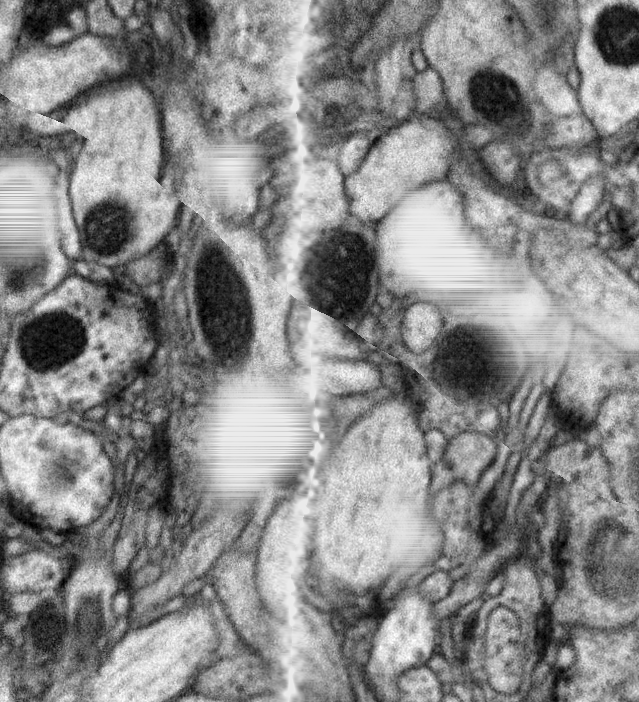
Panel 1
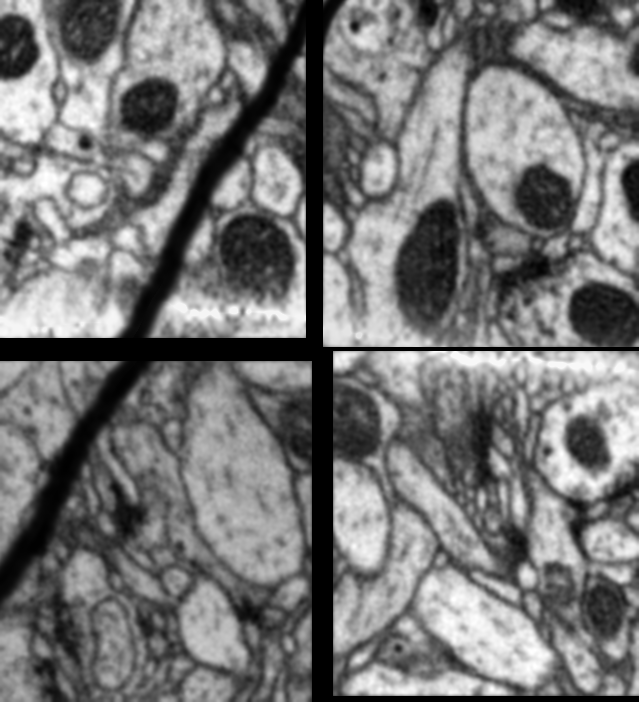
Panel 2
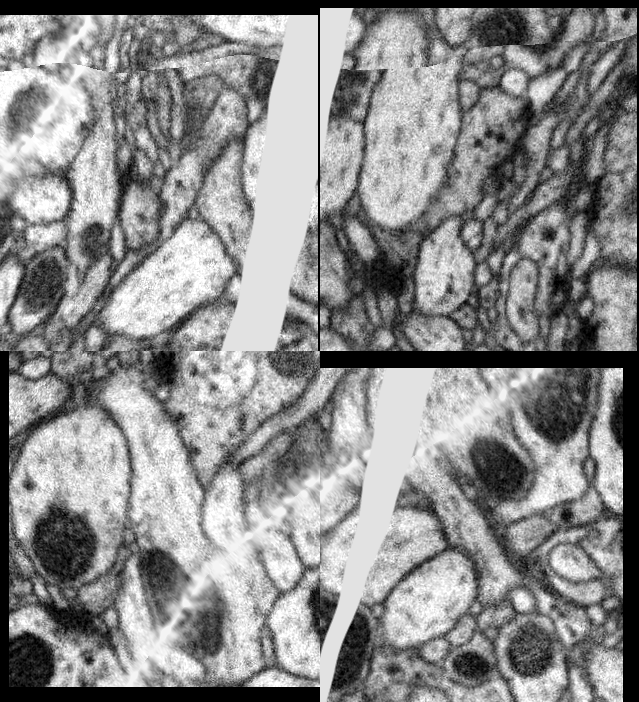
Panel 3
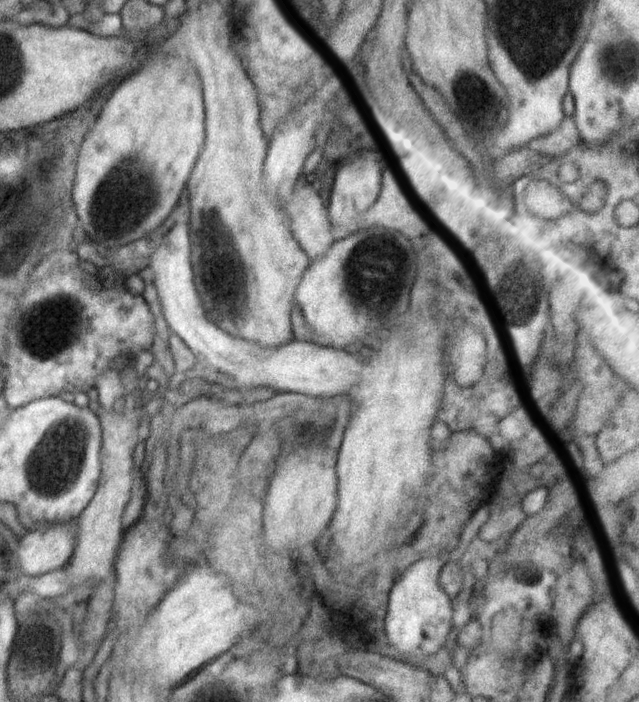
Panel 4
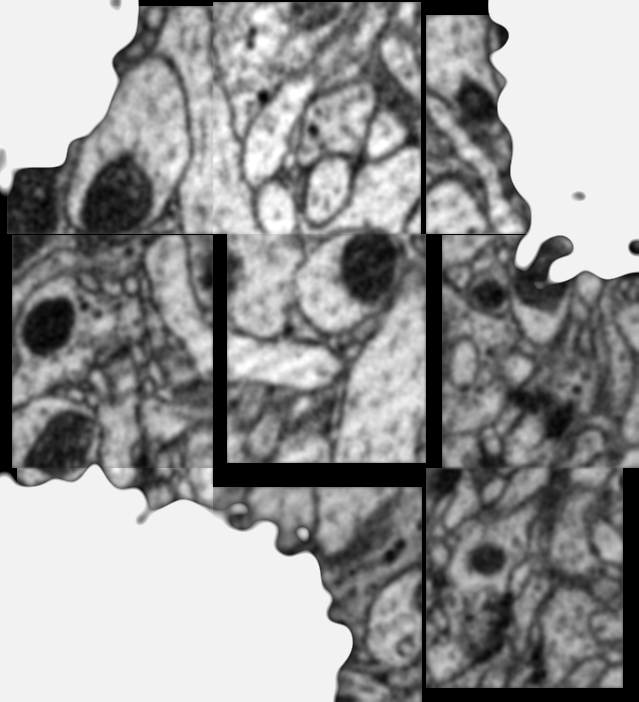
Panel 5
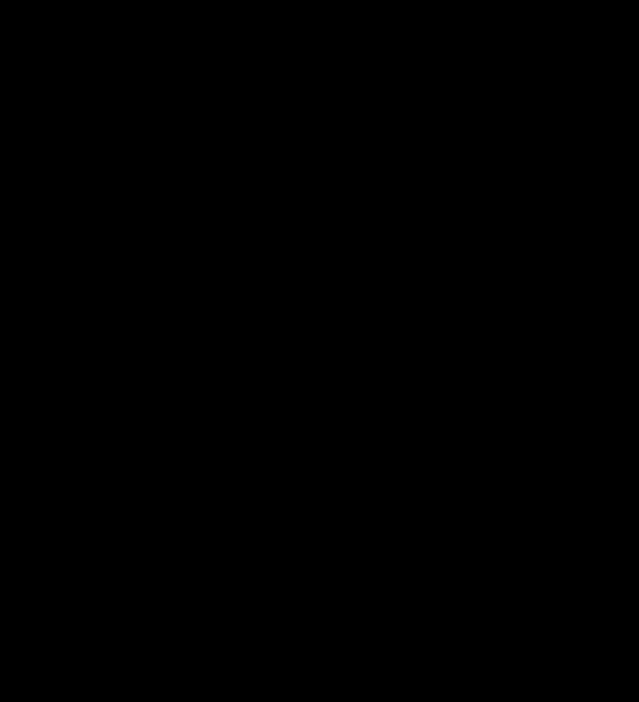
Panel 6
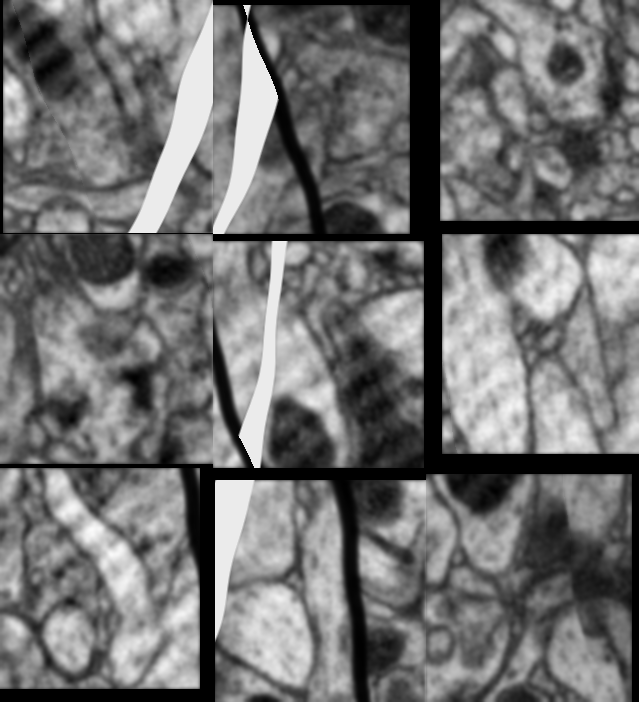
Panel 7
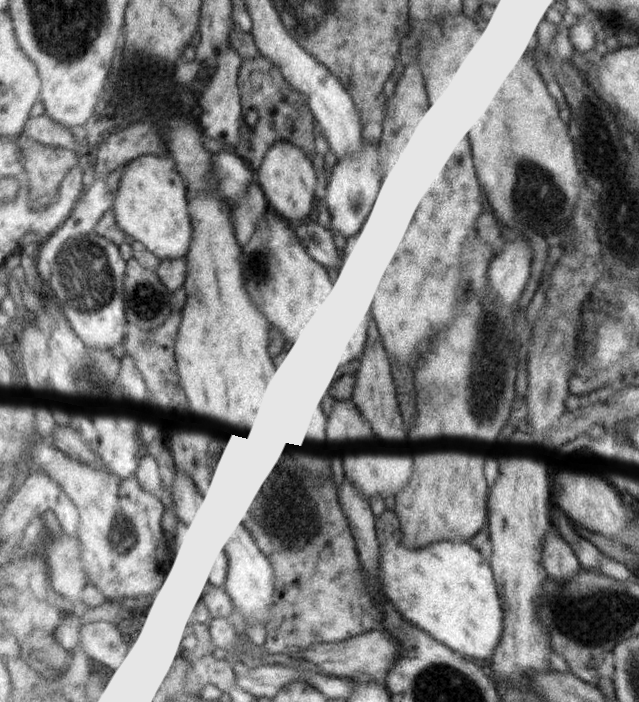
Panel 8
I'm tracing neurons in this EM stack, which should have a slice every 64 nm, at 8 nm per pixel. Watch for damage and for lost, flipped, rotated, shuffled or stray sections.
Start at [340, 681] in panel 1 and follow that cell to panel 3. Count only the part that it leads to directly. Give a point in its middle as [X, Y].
[313, 269]

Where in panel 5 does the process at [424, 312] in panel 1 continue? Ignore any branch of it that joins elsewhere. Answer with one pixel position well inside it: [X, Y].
[461, 356]

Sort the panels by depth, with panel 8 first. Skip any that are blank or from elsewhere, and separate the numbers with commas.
8, 7, 5, 4, 3, 2, 1

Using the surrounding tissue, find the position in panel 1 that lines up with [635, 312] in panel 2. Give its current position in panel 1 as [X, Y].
[22, 336]

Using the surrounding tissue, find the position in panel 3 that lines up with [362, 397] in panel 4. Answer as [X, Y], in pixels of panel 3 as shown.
[357, 56]

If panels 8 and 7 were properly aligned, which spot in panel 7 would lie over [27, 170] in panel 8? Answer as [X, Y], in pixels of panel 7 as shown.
[457, 622]

